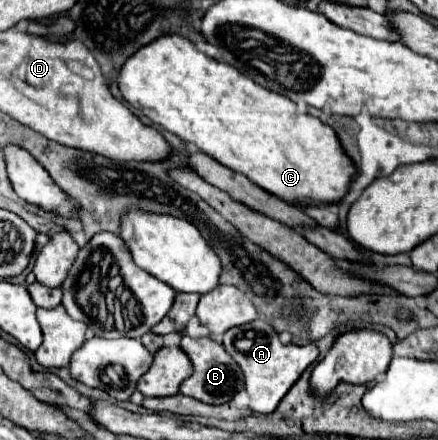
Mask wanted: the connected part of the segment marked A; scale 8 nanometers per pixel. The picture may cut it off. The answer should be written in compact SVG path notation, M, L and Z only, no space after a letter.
M256 319L250 325L238 325L224 333L224 349L234 357L244 373L244 387L250 395L250 407L256 413L274 413L282 397L290 391L290 387L298 381L308 365L312 365L318 357L318 347L314 343L308 345L284 345L278 339L278 333L270 323Z

